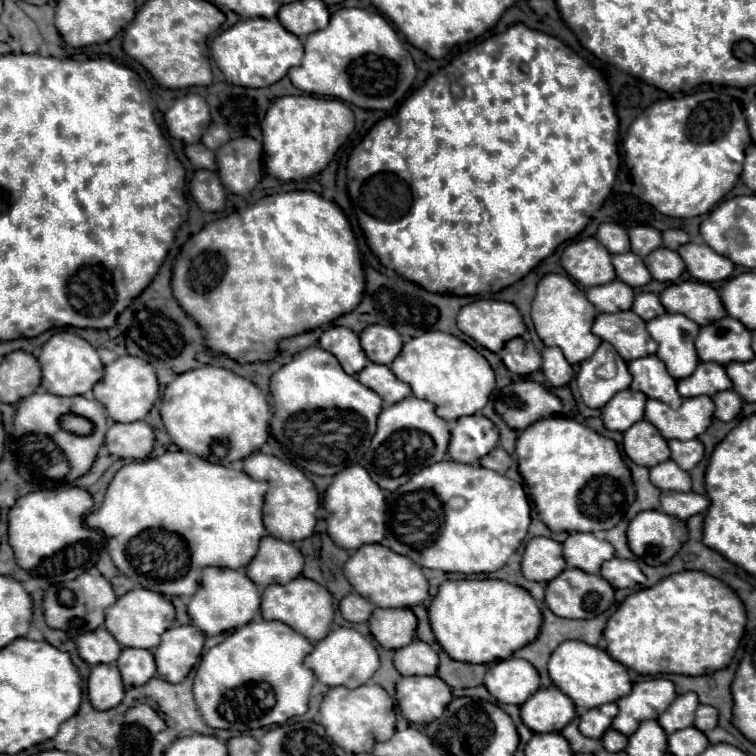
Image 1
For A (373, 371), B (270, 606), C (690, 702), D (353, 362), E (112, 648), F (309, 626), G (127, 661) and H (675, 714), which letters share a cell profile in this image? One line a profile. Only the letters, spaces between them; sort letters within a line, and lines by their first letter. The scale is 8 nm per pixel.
A
B F
C H
D
E
G

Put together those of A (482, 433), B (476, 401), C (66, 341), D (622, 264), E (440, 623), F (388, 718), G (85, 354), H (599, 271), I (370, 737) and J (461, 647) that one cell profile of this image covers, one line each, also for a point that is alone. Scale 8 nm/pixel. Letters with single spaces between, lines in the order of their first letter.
A
B
C G
D
E J
F I
H

